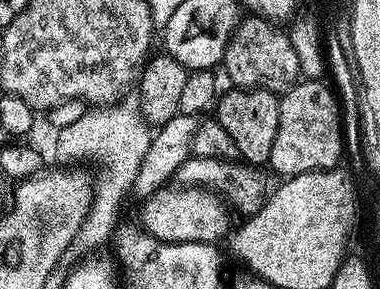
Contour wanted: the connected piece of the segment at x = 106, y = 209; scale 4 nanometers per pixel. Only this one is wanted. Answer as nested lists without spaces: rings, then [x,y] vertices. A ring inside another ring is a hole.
[[[99,108],[88,109],[82,116],[81,120],[76,120],[74,124],[69,124],[69,128],[61,128],[54,135],[55,137],[55,150],[60,154],[62,161],[67,164],[76,163],[77,158],[104,158],[107,161],[107,171],[103,174],[103,184],[99,184],[95,201],[91,204],[91,210],[87,214],[87,219],[83,221],[83,226],[76,236],[73,246],[77,251],[87,250],[89,252],[93,246],[99,246],[111,233],[115,230],[115,221],[119,218],[119,201],[123,198],[123,193],[126,190],[130,191],[135,184],[135,177],[141,168],[141,160],[145,160],[145,152],[149,152],[149,144],[151,138],[145,136],[139,130],[111,130],[115,126],[113,119],[107,115],[106,111]]]

